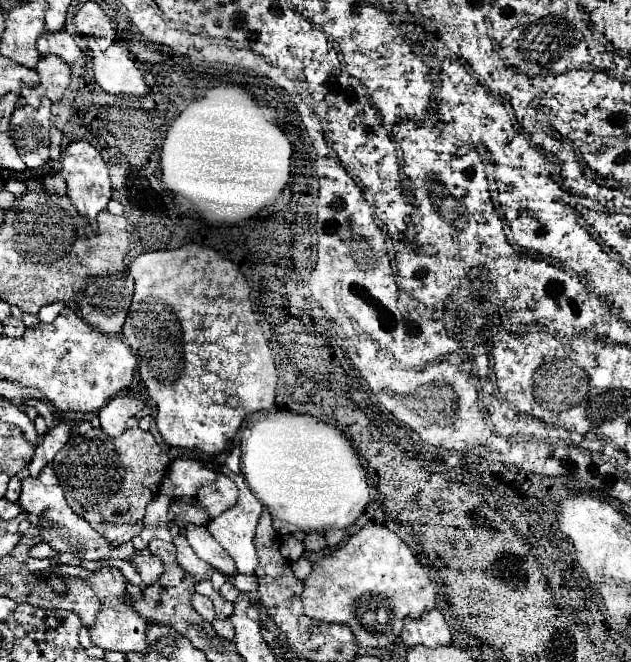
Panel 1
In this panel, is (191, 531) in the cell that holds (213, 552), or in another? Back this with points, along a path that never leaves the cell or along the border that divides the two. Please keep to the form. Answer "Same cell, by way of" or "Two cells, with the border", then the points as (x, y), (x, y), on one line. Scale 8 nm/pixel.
Same cell, by way of (200, 544)

